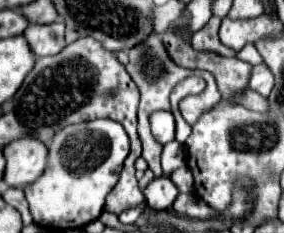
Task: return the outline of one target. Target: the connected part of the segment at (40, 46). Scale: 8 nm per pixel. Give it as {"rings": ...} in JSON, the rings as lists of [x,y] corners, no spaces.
{"rings":[[[55,21],[51,25],[29,25],[23,31],[23,37],[27,37],[27,43],[31,45],[31,51],[35,57],[43,55],[55,55],[65,47],[65,25],[61,21]]]}

